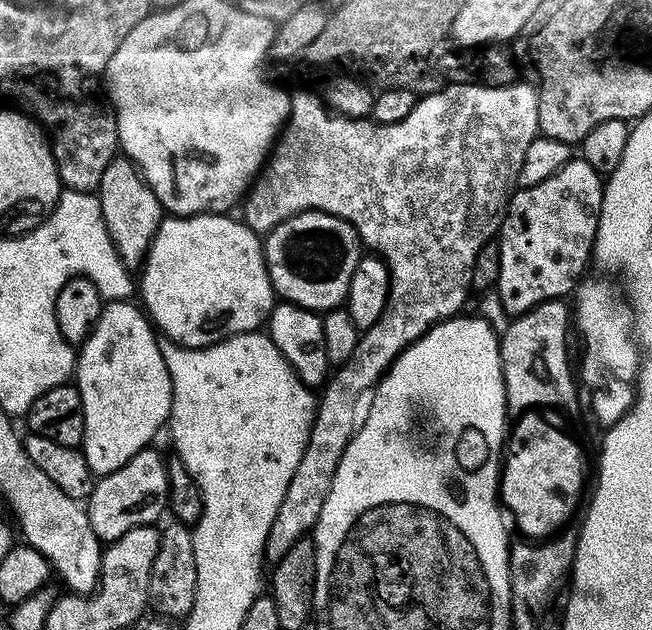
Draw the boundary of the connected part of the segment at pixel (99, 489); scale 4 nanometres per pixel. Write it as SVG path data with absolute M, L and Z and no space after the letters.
M152 446L141 449L121 469L99 477L86 501L90 526L101 542L113 542L135 527L155 525L168 508L168 465Z

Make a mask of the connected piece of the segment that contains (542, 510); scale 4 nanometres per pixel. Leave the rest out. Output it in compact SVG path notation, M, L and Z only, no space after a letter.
M531 414L519 420L521 421L516 426L514 424L511 427L506 440L507 454L502 462L498 494L505 509L509 509L516 518L516 528L520 534L544 534L556 524L567 525L571 521L570 516L580 498L587 472L579 460L575 445L571 444L570 436L536 422Z

